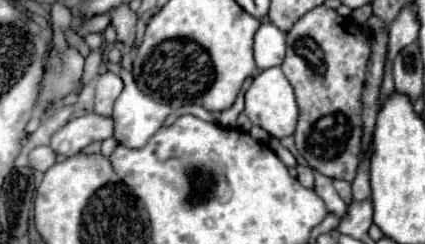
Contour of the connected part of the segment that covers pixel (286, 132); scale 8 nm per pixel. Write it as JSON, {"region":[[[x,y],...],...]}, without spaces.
{"region":[[[271,67],[271,69],[265,69],[255,75],[251,87],[245,93],[245,113],[253,125],[263,127],[269,135],[273,135],[277,139],[293,135],[295,125],[297,125],[295,95],[293,95],[289,81],[285,79],[285,75],[281,73],[279,67]]]}

